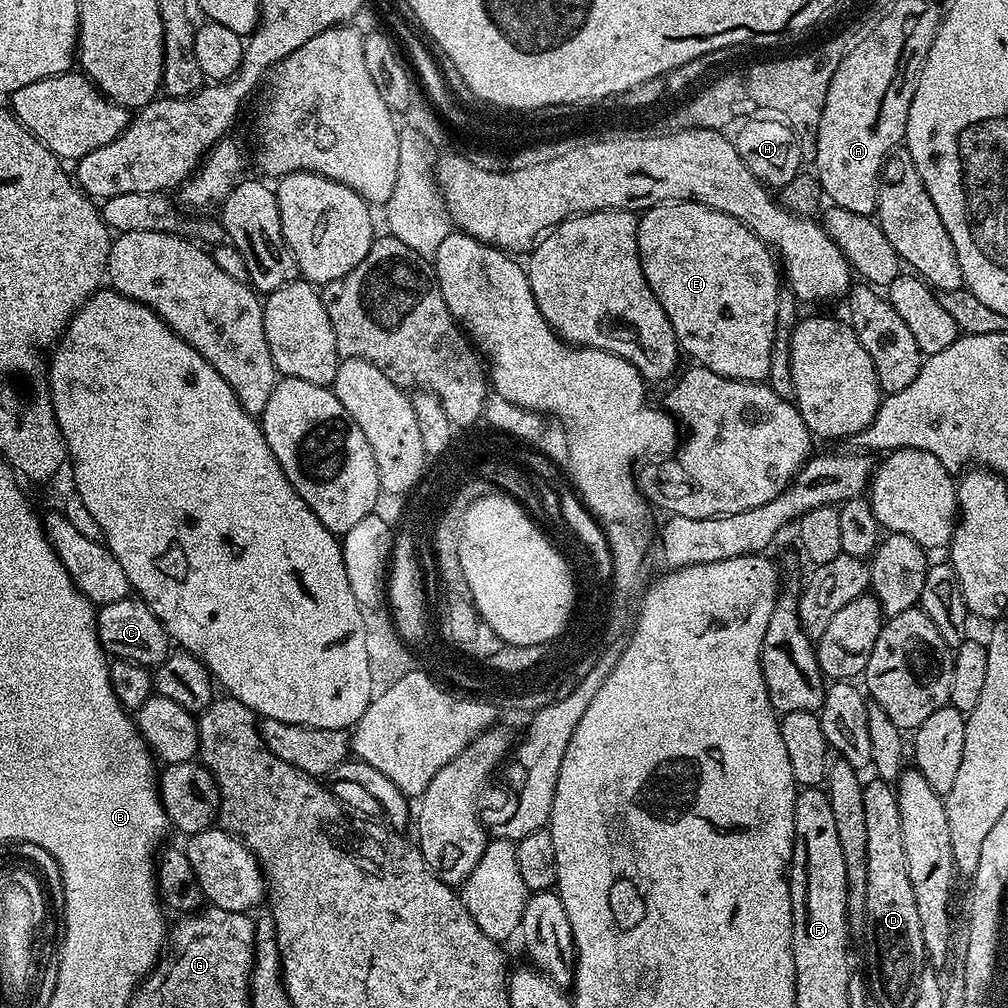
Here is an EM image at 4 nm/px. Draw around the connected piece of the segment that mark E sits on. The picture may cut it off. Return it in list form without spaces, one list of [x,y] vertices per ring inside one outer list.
[[[677,200],[667,204],[655,204],[653,208],[647,209],[639,217],[638,254],[642,262],[642,274],[646,274],[646,282],[650,286],[650,290],[654,290],[654,298],[658,298],[658,302],[662,306],[663,319],[671,329],[679,347],[685,353],[688,351],[696,359],[693,361],[697,365],[714,370],[719,376],[725,376],[731,380],[767,381],[770,370],[770,354],[776,333],[776,303],[778,302],[778,294],[782,290],[782,276],[768,245],[763,244],[741,220],[730,214],[722,214],[705,204],[696,204],[693,200]]]

